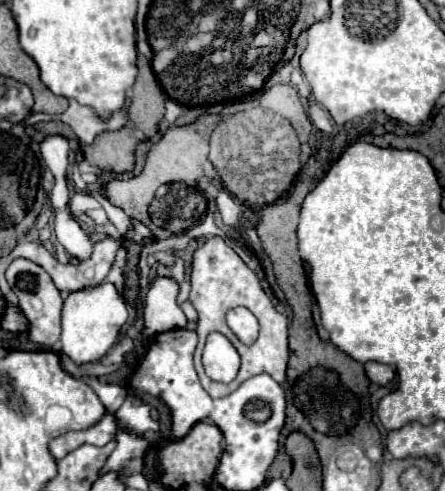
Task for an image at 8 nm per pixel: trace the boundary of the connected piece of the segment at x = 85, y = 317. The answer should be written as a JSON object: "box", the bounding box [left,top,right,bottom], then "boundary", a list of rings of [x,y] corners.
{"box":[61,282,127,364],"boundary":[[[103,282],[93,288],[81,288],[81,292],[71,292],[63,306],[63,332],[61,344],[63,352],[77,364],[101,360],[119,336],[121,326],[127,322],[127,306],[123,296],[117,292],[115,284]]]}

